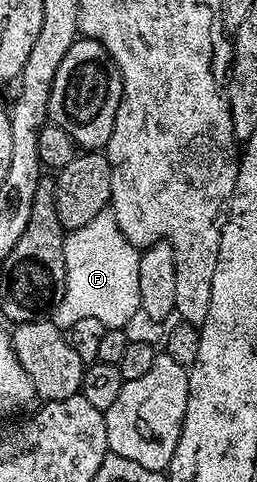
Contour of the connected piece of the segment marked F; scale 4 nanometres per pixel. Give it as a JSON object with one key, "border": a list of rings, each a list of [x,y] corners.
{"border":[[[105,211],[94,215],[86,227],[78,227],[71,230],[64,239],[64,258],[66,259],[66,279],[64,291],[56,308],[52,310],[50,319],[59,329],[66,330],[72,323],[83,318],[95,318],[103,323],[106,329],[124,329],[127,321],[135,313],[141,312],[140,296],[138,295],[138,263],[140,262],[141,250],[131,245],[122,235],[118,223],[111,211]]]}

